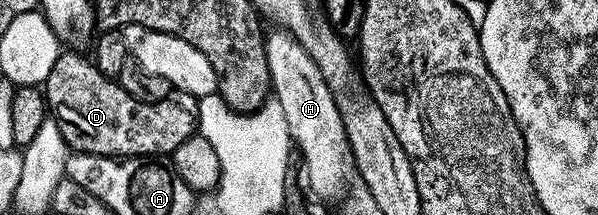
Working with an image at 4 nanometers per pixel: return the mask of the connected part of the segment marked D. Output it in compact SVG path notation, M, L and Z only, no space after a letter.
M75 49L60 50L53 61L53 69L49 69L45 84L50 114L72 152L84 151L112 157L167 157L174 153L181 141L196 134L199 126L199 99L196 96L171 89L164 99L156 103L138 103L131 99L130 93L122 87L122 82L106 79L90 58L82 59L79 55L82 54Z

